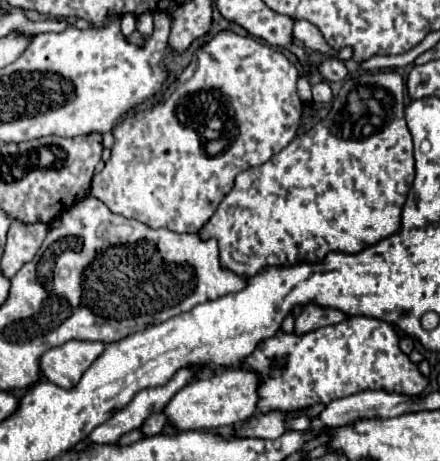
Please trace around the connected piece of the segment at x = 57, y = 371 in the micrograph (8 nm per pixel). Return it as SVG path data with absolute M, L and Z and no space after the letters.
M68 341L60 347L48 349L40 357L40 371L54 385L72 389L102 351L104 343Z

